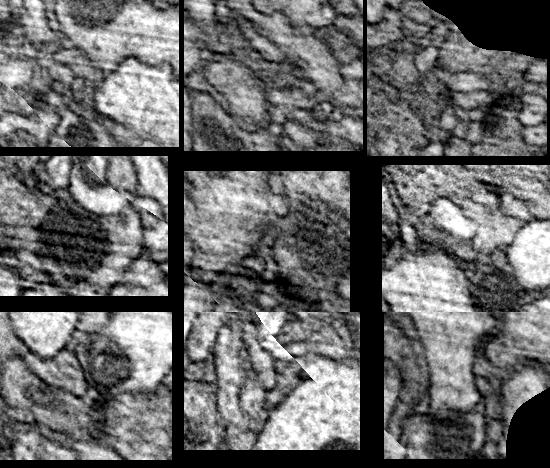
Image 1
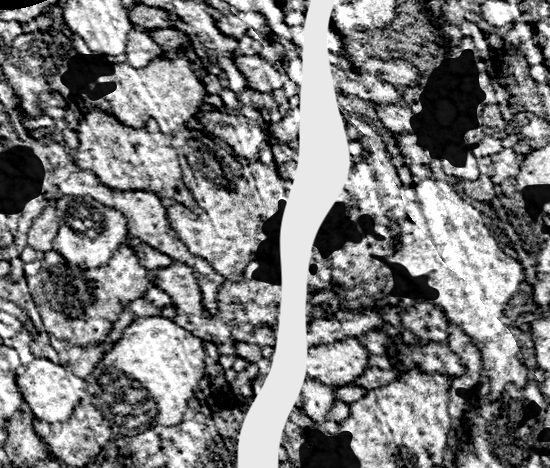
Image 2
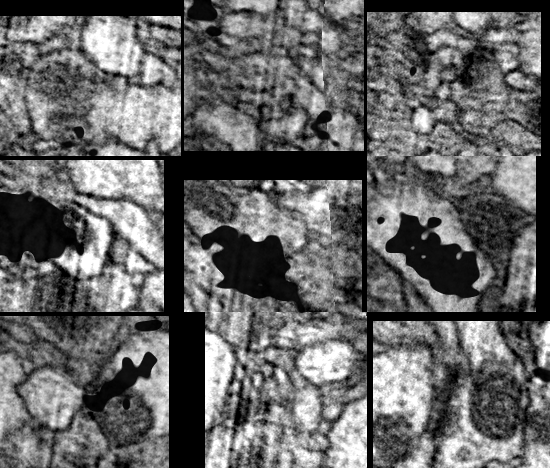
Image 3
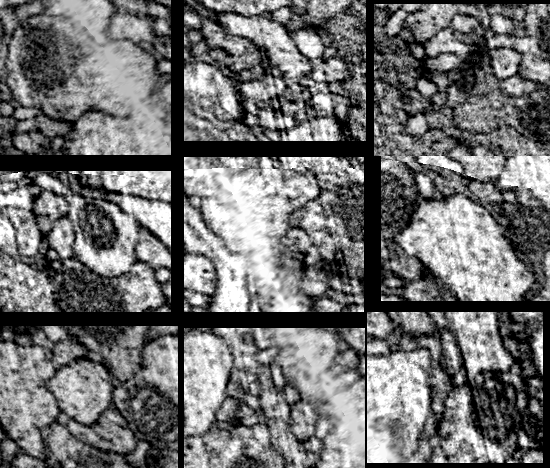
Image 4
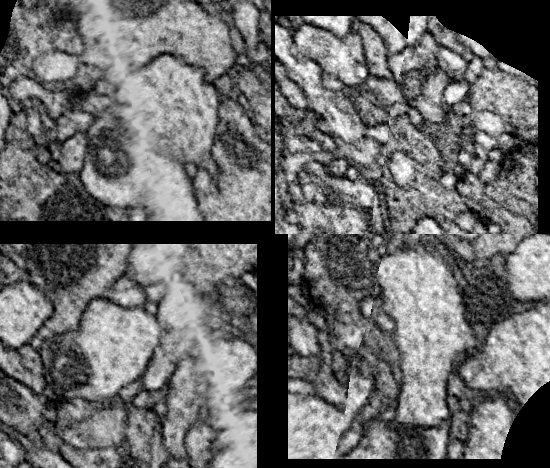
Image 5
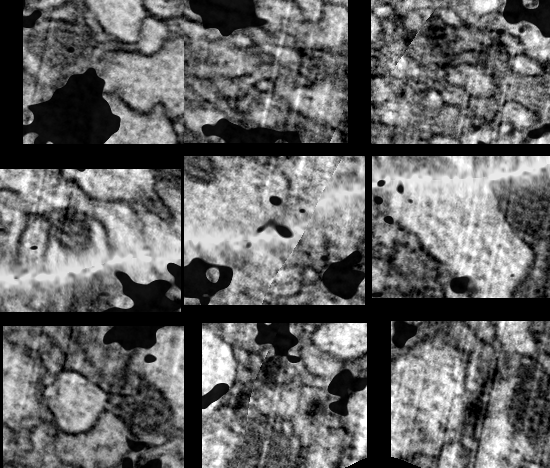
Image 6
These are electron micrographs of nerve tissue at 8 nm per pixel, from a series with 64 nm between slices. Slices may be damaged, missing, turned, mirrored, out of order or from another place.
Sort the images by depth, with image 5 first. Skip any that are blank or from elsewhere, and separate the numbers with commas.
5, 1, 4, 3, 2, 6

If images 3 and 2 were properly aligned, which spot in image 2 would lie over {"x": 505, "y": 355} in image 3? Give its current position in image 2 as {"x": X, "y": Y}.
{"x": 525, "y": 385}

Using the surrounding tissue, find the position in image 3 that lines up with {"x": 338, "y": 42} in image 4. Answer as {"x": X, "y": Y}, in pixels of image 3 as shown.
{"x": 355, "y": 38}

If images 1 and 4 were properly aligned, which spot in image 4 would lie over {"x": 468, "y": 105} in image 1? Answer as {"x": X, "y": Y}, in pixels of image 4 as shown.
{"x": 440, "y": 71}

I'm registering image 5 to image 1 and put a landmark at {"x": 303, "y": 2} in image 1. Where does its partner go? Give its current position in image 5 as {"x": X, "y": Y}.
{"x": 339, "y": 57}

